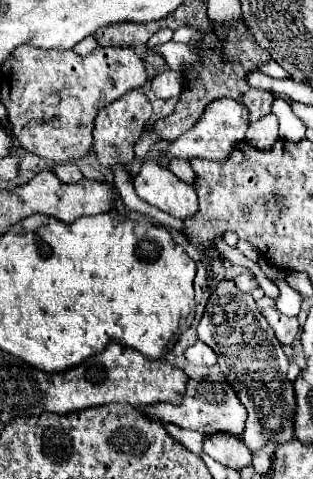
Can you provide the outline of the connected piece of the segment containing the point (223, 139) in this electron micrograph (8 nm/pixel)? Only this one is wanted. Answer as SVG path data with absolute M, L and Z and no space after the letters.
M217 99L213 101L205 115L201 117L201 121L187 133L183 133L179 139L171 141L167 145L167 149L159 155L159 165L169 169L169 163L171 159L185 159L185 161L191 161L195 157L201 157L201 159L209 159L209 161L221 161L221 159L227 159L231 155L231 151L237 147L237 143L243 141L243 135L249 127L249 111L247 107L241 107L237 101L233 99Z

